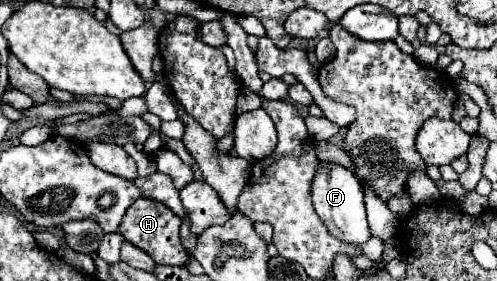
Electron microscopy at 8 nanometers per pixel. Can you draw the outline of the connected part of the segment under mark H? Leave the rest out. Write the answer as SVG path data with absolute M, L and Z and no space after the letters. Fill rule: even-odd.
M139 197L127 209L125 219L119 225L119 233L125 237L125 241L139 245L143 251L147 251L157 265L185 265L189 253L179 241L179 227L181 227L181 219L173 211L167 211L167 207L163 207L161 203Z

